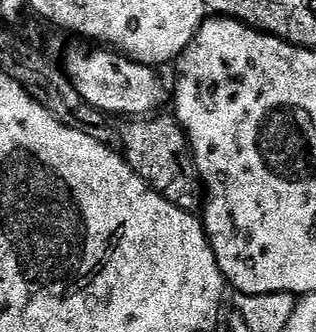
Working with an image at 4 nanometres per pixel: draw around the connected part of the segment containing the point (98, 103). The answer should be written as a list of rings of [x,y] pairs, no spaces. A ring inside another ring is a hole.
[[[99,48],[90,54],[69,54],[65,58],[63,73],[69,83],[97,110],[107,116],[113,114],[133,114],[129,116],[149,116],[161,101],[166,101],[167,90],[161,83],[156,69],[145,66],[142,62],[134,62],[132,58],[113,48]]]

